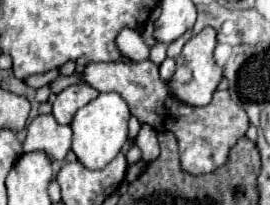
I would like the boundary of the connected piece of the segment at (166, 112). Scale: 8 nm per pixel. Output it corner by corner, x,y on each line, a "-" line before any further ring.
149,59
143,63
135,61
109,61
109,63
87,63
85,71
79,75
85,83
105,91
119,93
129,105
131,113
141,121
149,123
157,131
171,131
179,141
181,151
181,167
187,173
201,175
211,173
221,167
227,159
229,149
237,143
239,137
245,135
249,127
247,113
231,101
227,91
215,91
213,101
205,107
189,107
177,99
171,99
169,87
159,79
159,69

